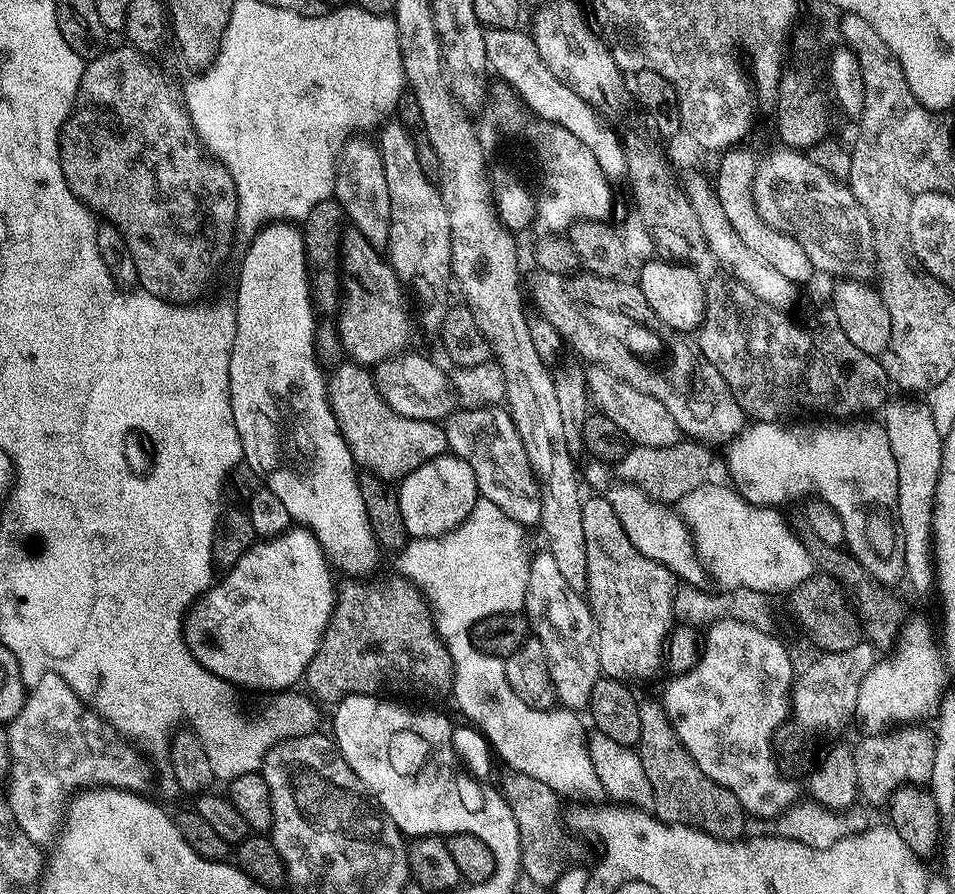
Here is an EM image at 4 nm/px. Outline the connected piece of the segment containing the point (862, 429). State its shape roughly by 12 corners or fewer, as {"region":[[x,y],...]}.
{"region":[[753,423],[727,447],[739,496],[816,484],[847,551],[905,579],[883,423]]}

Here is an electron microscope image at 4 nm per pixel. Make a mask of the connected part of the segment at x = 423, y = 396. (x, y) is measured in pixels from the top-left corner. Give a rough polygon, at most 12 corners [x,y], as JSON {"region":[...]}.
{"region":[[401,350],[375,365],[378,394],[402,418],[454,411],[447,371]]}

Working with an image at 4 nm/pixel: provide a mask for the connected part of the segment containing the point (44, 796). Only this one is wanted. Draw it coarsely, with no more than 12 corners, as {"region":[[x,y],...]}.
{"region":[[47,672],[7,725],[8,808],[35,844],[64,792],[143,793],[141,753]]}

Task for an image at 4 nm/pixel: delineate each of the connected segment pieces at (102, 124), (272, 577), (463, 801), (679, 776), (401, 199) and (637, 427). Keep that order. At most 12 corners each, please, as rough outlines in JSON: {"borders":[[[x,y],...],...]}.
{"borders":[[[149,57],[84,65],[70,190],[141,289],[191,304],[238,236],[234,180]],[[303,526],[252,545],[197,598],[210,674],[305,679],[336,584]],[[383,695],[335,705],[342,758],[405,837],[465,832],[497,862],[508,801],[453,721]],[[659,699],[640,705],[642,770],[665,824],[722,840],[744,807],[690,758]],[[379,129],[386,259],[439,333],[450,307],[450,214],[413,133]],[[588,364],[588,394],[633,445],[677,443],[675,418],[650,394]]]}

